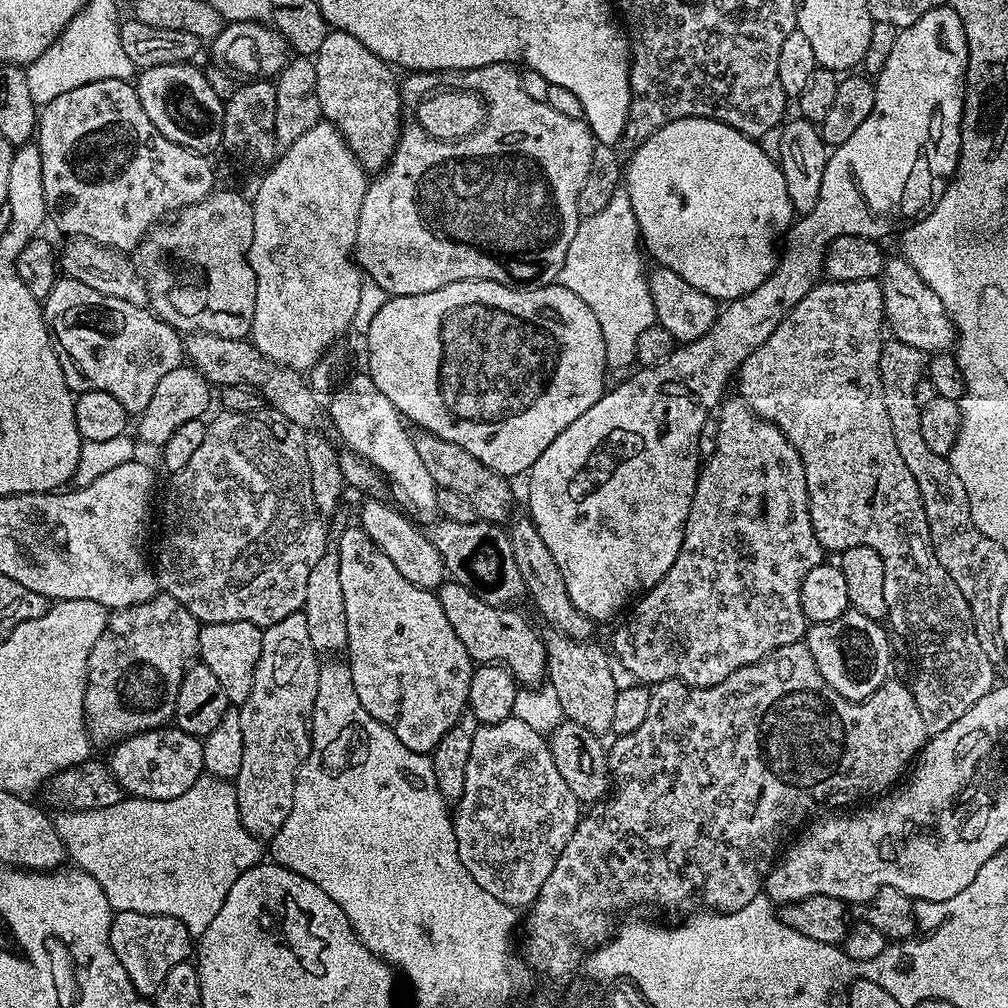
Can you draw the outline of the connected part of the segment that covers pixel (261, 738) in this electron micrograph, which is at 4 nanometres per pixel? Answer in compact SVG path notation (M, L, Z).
M303 611L290 614L290 618L282 618L282 622L274 622L263 629L262 654L258 658L258 666L254 670L254 686L250 690L250 698L239 705L242 724L242 766L234 779L238 810L242 818L242 826L250 830L250 834L261 842L270 842L282 830L282 822L286 822L286 814L290 814L290 806L294 806L294 786L300 763L308 756L312 748L312 738L306 718L311 717L314 698L318 694L318 674L321 661L310 642L310 634L306 630L306 618Z

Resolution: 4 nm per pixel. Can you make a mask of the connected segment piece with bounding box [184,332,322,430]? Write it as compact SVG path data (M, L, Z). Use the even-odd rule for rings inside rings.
M194 332L184 340L184 354L191 367L199 370L213 386L243 384L260 393L263 403L278 414L290 418L298 427L312 430L322 420L322 404L313 392L309 381L293 368L281 368L273 360L267 360L247 339L222 338L209 332Z

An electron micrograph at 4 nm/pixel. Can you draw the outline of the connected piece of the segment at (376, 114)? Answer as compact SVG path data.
M335 30L329 31L326 42L322 42L314 63L318 74L321 117L339 130L365 173L376 174L387 168L396 152L402 127L397 73L370 50L366 50L358 38Z

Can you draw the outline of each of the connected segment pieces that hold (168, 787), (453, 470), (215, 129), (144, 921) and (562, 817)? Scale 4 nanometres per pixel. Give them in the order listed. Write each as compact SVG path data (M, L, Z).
M175 726L155 728L149 732L143 732L137 736L131 736L121 740L119 744L111 749L112 760L110 767L112 777L120 783L121 789L129 797L137 800L169 800L178 798L178 794L186 794L194 782L198 782L200 776L205 775L203 766L203 746L199 736L191 736Z
M420 430L412 436L412 441L414 450L418 450L418 458L422 458L430 478L434 478L436 487L449 488L464 495L474 505L479 519L504 522L513 515L509 477L490 470L490 466L482 466L482 462L478 462L474 454L466 454L462 446L454 446L454 442L446 442L446 438L438 438L434 434Z
M185 62L183 64L159 64L153 68L145 68L135 77L134 87L138 98L142 102L142 110L146 110L146 118L150 118L150 122L154 122L154 126L166 138L170 138L170 142L178 142L178 146L186 146L195 152L212 154L215 148L219 149L222 145L222 126L224 125L224 101L218 98L218 94L214 94L214 90L210 86L210 82L206 82L203 71L198 67L195 68L195 63Z
M118 912L113 915L110 926L110 946L122 962L122 970L130 978L134 990L141 997L155 997L158 986L174 966L185 963L193 955L194 938L178 918L158 914Z
M517 716L480 725L466 762L466 786L462 798L454 804L452 829L463 865L486 894L494 894L498 902L506 902L517 910L533 904L542 890L542 882L550 878L554 862L566 850L566 842L570 842L570 834L574 834L581 815L582 805L574 798L570 786L566 786L562 774L558 774L548 741L541 733Z

